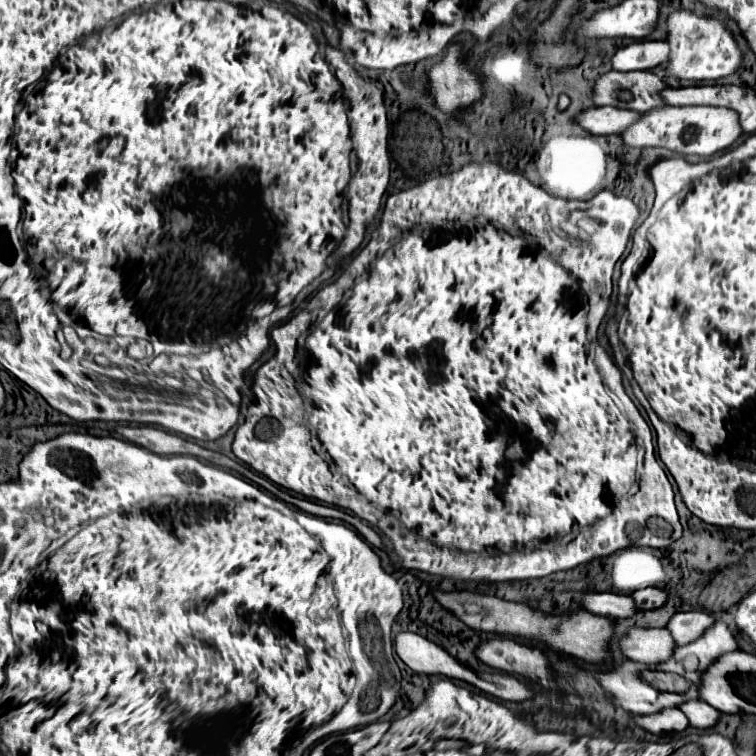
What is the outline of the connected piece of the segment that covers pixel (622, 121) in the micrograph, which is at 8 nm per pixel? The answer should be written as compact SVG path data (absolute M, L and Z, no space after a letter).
M594 106L578 114L576 122L592 134L622 134L640 118L640 112L614 106Z

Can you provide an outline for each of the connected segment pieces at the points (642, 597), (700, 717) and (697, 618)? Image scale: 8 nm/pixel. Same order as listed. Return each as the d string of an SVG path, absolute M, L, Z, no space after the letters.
M644 588L644 590L636 590L632 598L636 600L636 606L640 610L652 610L652 608L662 608L666 604L668 594L658 588Z
M688 700L686 704L680 706L680 710L688 716L690 724L700 730L710 730L718 722L718 718L722 716L722 712L718 712L716 708L712 708L704 700L692 700L692 702Z
M692 610L692 612L678 612L670 618L668 630L672 632L674 640L682 644L690 644L698 640L710 626L714 624L714 616L702 610Z

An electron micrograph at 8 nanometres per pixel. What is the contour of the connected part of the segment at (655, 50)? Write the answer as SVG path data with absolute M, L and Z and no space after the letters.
M666 40L632 42L614 54L612 66L614 66L614 70L620 70L620 72L652 70L652 68L664 64L668 60L668 56L670 56L670 46L666 44Z

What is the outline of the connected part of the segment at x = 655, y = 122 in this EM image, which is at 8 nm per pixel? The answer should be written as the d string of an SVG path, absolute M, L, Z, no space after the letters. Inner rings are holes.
M664 106L650 110L644 114L630 130L622 134L628 146L646 148L646 146L662 146L678 154L694 154L700 158L708 158L716 152L730 148L742 134L742 126L738 122L738 112L722 106Z

